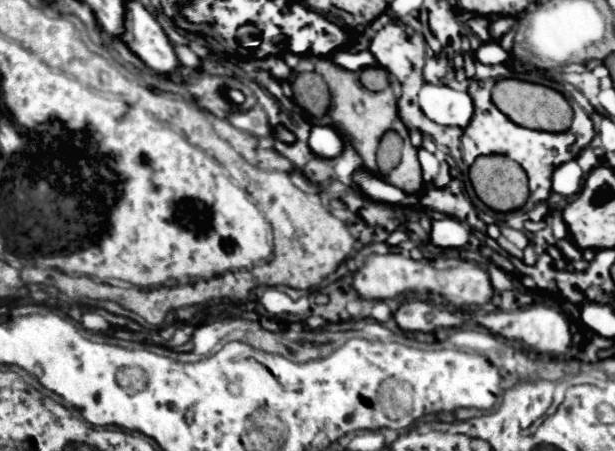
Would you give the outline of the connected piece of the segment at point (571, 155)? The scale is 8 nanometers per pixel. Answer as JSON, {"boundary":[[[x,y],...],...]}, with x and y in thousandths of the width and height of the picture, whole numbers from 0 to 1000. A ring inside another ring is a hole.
{"boundary":[[[766,175],[763,180],[763,197],[759,206],[766,211],[769,220],[769,233],[772,233],[772,246],[769,246],[769,259],[759,277],[759,286],[753,290],[750,299],[750,344],[753,344],[753,361],[756,366],[766,366],[779,344],[821,344],[834,357],[841,357],[857,392],[860,392],[860,419],[863,419],[863,432],[860,432],[860,446],[854,455],[854,463],[867,463],[873,450],[883,450],[893,441],[896,432],[896,384],[935,353],[941,344],[941,335],[961,313],[964,295],[961,286],[954,290],[954,313],[948,313],[941,299],[935,299],[928,286],[925,290],[915,290],[915,295],[886,295],[886,290],[863,290],[863,286],[854,286],[854,282],[844,282],[837,277],[831,264],[824,264],[798,224],[798,193],[802,193],[802,175],[789,175],[789,180],[776,180],[776,175]]]}

